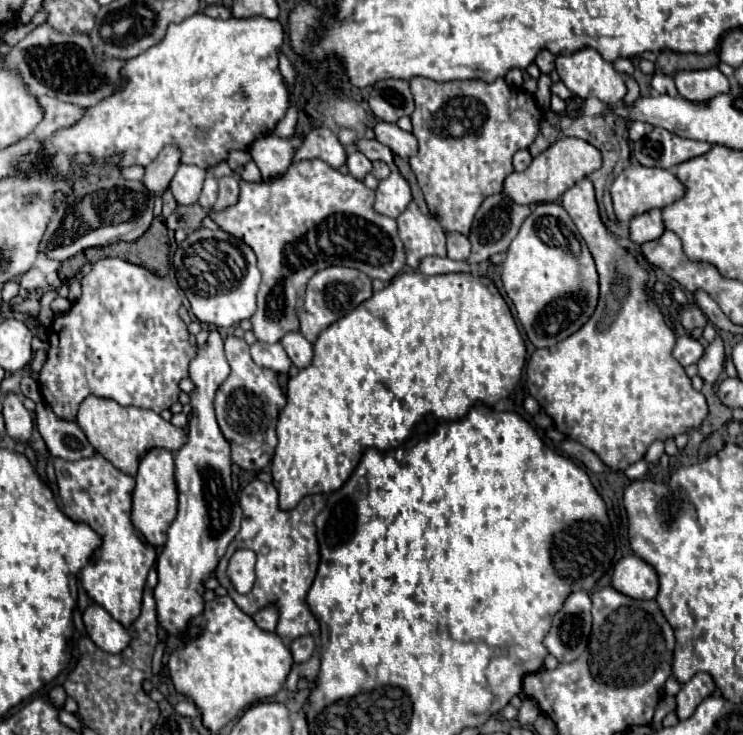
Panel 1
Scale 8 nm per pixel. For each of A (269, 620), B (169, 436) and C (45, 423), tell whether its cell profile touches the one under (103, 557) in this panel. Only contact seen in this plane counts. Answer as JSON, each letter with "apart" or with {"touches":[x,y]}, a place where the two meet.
{"A":"apart","B":{"touches":[115,466]},"C":{"touches":[74,460]}}

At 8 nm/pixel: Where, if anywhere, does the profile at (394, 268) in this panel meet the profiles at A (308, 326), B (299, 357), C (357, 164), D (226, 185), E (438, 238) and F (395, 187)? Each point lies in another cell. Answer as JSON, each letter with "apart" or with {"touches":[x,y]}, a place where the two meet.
{"A":{"touches":[339,266]},"B":{"touches":[288,332]},"C":{"touches":[355,177]},"D":{"touches":[231,205]},"E":{"touches":[401,242]},"F":{"touches":[378,212]}}

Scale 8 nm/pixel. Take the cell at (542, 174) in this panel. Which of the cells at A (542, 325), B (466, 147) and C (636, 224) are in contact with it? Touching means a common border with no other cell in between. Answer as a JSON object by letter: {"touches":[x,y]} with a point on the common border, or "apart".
{"A":{"touches":[545,202]},"B":{"touches":[504,180]},"C":"apart"}

